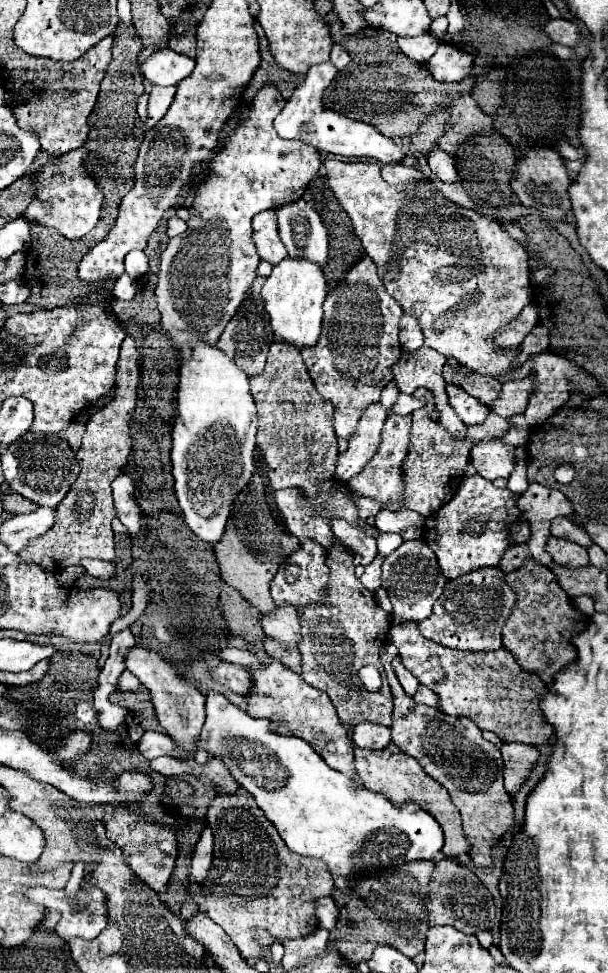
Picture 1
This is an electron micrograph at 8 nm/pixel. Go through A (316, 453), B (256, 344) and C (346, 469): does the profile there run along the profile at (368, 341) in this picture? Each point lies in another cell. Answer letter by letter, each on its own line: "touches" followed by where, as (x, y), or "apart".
A: touches (320, 393)
B: apart
C: touches (367, 407)

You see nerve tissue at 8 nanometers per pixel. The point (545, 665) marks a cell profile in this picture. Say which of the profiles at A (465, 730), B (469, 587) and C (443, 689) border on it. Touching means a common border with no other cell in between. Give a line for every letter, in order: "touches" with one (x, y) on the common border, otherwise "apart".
A: apart
B: touches (511, 611)
C: touches (522, 666)

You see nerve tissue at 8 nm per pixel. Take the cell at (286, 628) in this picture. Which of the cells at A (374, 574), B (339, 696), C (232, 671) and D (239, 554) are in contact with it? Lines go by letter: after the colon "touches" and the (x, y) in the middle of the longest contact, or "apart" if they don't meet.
A: apart
B: touches (301, 627)
C: apart
D: touches (270, 614)

